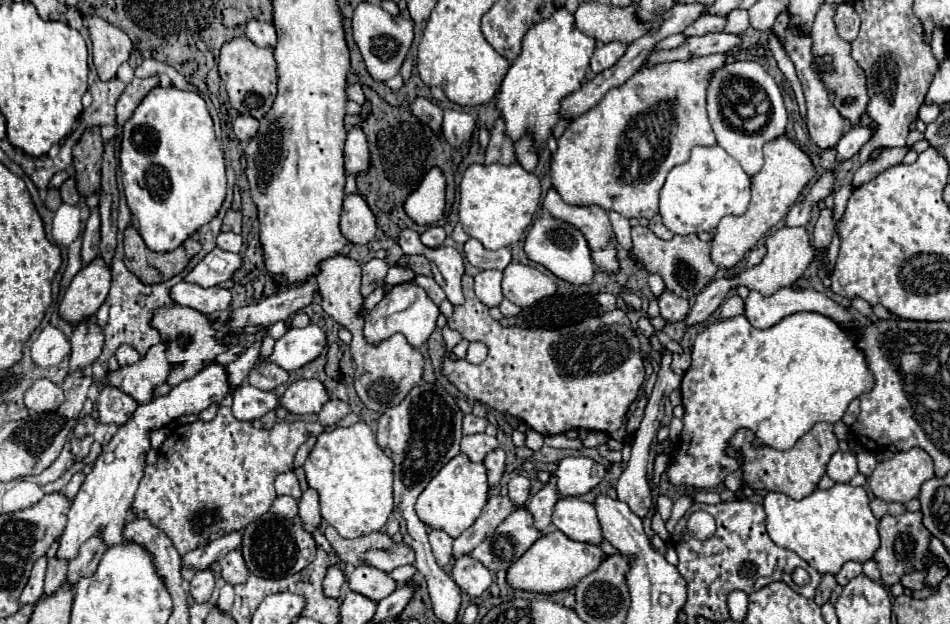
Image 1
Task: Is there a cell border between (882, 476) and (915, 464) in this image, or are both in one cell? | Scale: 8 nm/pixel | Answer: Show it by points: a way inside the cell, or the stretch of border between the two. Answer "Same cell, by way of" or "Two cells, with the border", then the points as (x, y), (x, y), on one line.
Same cell, by way of (898, 458)

